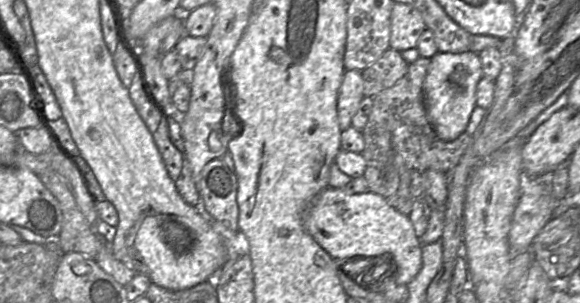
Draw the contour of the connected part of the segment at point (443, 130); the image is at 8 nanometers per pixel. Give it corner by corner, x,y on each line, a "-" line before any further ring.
437,52
431,58
423,84
423,100
428,119
441,140
453,141
466,131
471,113
476,107
477,84
482,77
478,53

